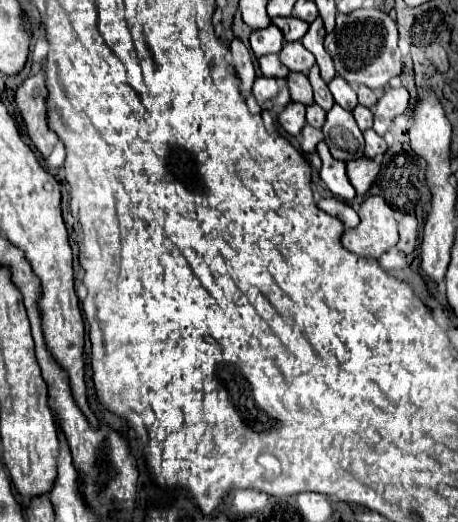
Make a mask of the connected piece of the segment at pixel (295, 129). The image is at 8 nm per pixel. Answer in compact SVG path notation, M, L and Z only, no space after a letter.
M290 102L280 114L278 114L278 122L280 126L292 134L292 136L298 136L300 130L304 128L306 124L306 118L304 118L304 110L306 106L304 104L298 104L298 102Z

